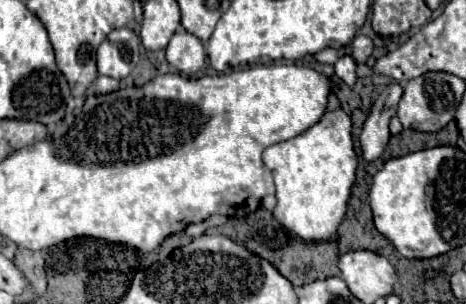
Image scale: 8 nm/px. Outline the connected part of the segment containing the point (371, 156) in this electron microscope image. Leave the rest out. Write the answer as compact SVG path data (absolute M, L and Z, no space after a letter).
M391 82L373 102L373 108L361 130L361 148L363 148L365 160L369 162L377 160L383 154L385 144L391 136L389 120L391 116L395 116L401 96L403 96L403 86L399 82Z

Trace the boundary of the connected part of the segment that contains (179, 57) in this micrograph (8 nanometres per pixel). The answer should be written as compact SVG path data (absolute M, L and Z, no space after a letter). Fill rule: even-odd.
M179 28L167 46L167 60L173 64L179 72L191 76L199 72L205 64L205 48L201 40L195 34L189 34L187 30Z

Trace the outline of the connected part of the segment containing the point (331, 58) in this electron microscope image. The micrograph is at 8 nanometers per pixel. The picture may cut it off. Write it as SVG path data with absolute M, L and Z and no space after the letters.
M345 46L345 48L341 48L341 50L333 50L333 48L325 48L325 50L321 50L321 52L317 52L317 54L313 54L313 58L317 60L317 62L321 62L321 64L333 64L339 56L343 56L343 54L349 54L351 52L351 48L349 46Z

